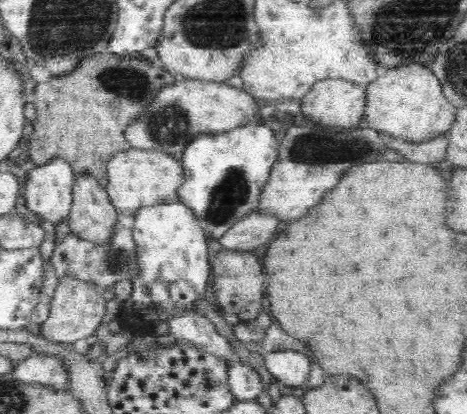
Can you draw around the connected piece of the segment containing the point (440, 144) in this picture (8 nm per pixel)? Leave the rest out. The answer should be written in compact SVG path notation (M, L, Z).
M448 134L436 136L422 143L410 143L394 137L388 142L388 149L401 154L406 161L430 165L431 162L444 161L448 149Z

